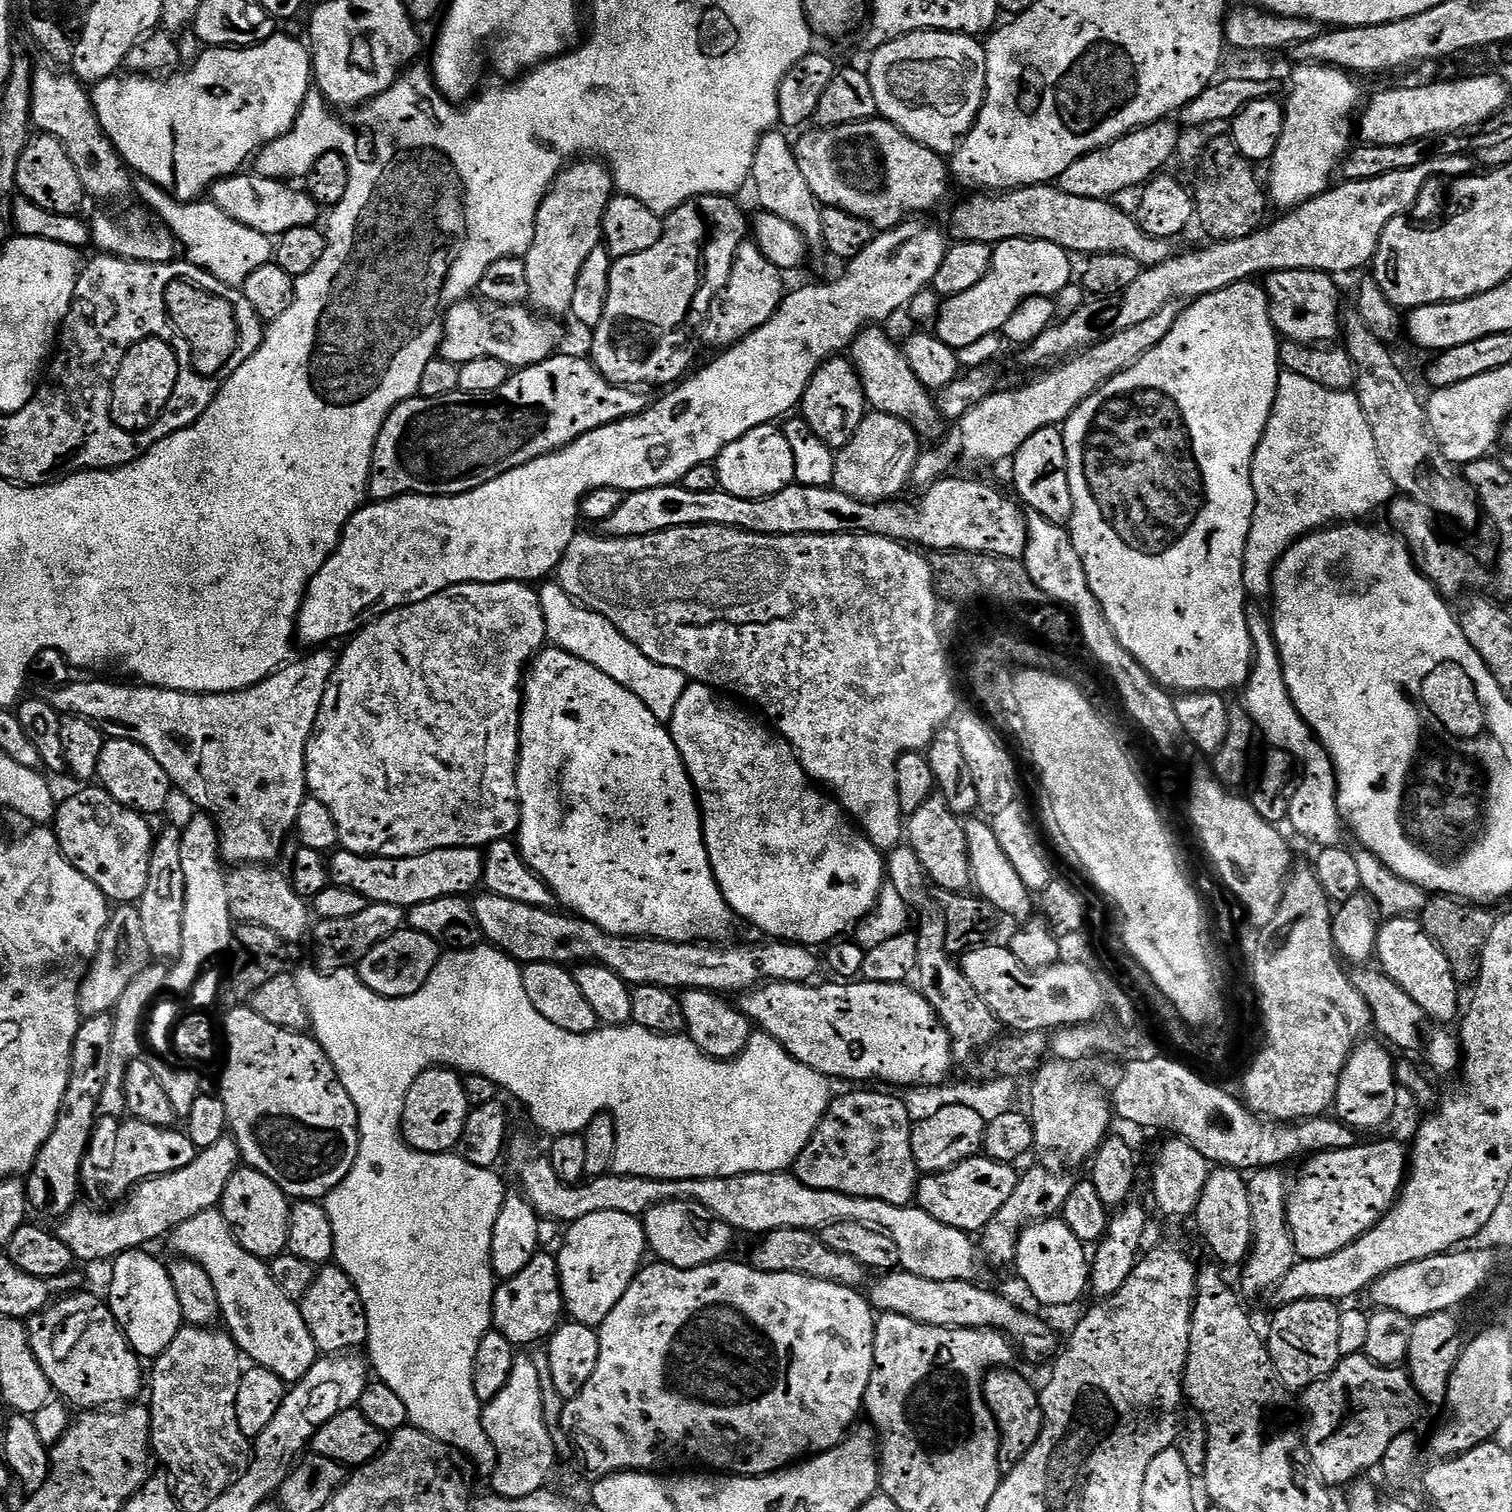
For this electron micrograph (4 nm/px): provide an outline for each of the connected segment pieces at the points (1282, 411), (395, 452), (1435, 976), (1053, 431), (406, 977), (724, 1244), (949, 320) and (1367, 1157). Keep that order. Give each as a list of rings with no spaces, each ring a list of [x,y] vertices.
[[[1285,371],[1278,378],[1276,401],[1252,459],[1252,485],[1256,505],[1244,551],[1244,591],[1252,598],[1271,593],[1272,573],[1290,545],[1322,528],[1368,518],[1364,516],[1391,505],[1398,492],[1378,454],[1370,422],[1366,422],[1355,391],[1335,392],[1318,382],[1310,382],[1310,378],[1302,378],[1302,374]]]
[[[554,354],[534,366],[513,371],[506,386],[494,390],[494,394],[458,391],[442,398],[426,398],[417,394],[394,406],[372,451],[368,496],[373,501],[392,500],[396,496],[457,496],[518,466],[526,466],[526,462],[534,462],[534,458],[549,456],[590,430],[598,430],[644,411],[646,401],[636,393],[639,391],[635,387],[611,384],[591,359],[560,355]]]
[[[1411,916],[1385,919],[1379,925],[1374,956],[1377,961],[1380,959],[1379,967],[1384,975],[1398,982],[1398,986],[1402,986],[1402,990],[1406,990],[1406,994],[1410,994],[1410,998],[1422,1006],[1429,1020],[1440,1026],[1448,1026],[1452,1019],[1455,1021],[1461,1015],[1461,985],[1454,978],[1454,970],[1450,970],[1450,962],[1446,962],[1446,954],[1438,950],[1419,919]]]
[[[1059,427],[1043,428],[1030,434],[1030,438],[1022,442],[1016,455],[1012,457],[1010,467],[1012,467],[1012,484],[1017,492],[1015,495],[1022,501],[1025,509],[1046,518],[1052,524],[1071,525],[1074,494],[1070,488],[1064,433]]]
[[[405,927],[390,938],[378,942],[378,946],[374,946],[360,959],[358,975],[360,981],[374,990],[377,996],[401,1000],[403,996],[422,990],[426,978],[430,978],[441,955],[441,945],[436,944],[434,938],[426,938],[426,934],[418,934],[414,929]]]
[[[671,1200],[665,1204],[655,1204],[642,1217],[644,1237],[653,1256],[661,1264],[675,1268],[697,1268],[703,1264],[712,1264],[729,1255],[734,1230],[722,1222],[706,1206],[689,1200]]]
[[[1007,240],[995,245],[992,269],[978,282],[957,296],[941,303],[934,317],[934,335],[946,346],[957,350],[969,348],[974,342],[995,336],[1026,298],[1035,296],[1059,297],[1059,292],[1072,280],[1073,257],[1062,246],[1045,240]]]
[[[1380,1140],[1377,1144],[1357,1143],[1355,1148],[1321,1152],[1313,1155],[1304,1168],[1300,1182],[1289,1193],[1289,1226],[1300,1260],[1326,1258],[1360,1236],[1365,1236],[1400,1199],[1405,1179],[1410,1171],[1410,1152],[1396,1140]]]

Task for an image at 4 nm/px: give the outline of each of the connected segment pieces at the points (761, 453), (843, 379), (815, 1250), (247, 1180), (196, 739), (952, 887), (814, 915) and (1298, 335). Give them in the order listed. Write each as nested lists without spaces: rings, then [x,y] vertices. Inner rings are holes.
[[[775,423],[763,424],[730,442],[716,457],[716,469],[720,479],[720,488],[734,494],[734,498],[766,498],[786,490],[795,481],[794,450],[786,442],[783,431]]]
[[[843,355],[834,356],[817,370],[814,378],[806,386],[804,396],[800,400],[799,415],[830,446],[833,450],[845,448],[854,438],[858,426],[862,426],[866,415],[866,401],[860,375],[856,373],[856,366],[851,359]]]
[[[779,1228],[767,1233],[761,1240],[764,1241],[761,1242],[760,1249],[750,1257],[750,1263],[752,1267],[763,1272],[797,1272],[803,1276],[857,1290],[863,1289],[864,1283],[869,1283],[870,1272],[862,1266],[862,1262],[857,1262],[846,1254],[838,1254],[836,1250],[830,1250],[830,1246],[826,1246],[826,1242],[822,1242],[820,1235],[815,1232]]]
[[[247,1166],[237,1168],[230,1182],[226,1182],[218,1211],[226,1218],[237,1242],[259,1260],[271,1261],[273,1256],[279,1256],[287,1249],[290,1200],[277,1184],[266,1178],[266,1174]]]
[[[316,650],[313,656],[308,656],[305,660],[299,658],[293,659],[284,667],[272,673],[260,684],[252,688],[247,688],[241,692],[209,692],[201,694],[198,692],[179,692],[169,688],[153,688],[151,686],[137,686],[132,684],[111,684],[108,680],[80,680],[62,686],[53,688],[47,693],[46,699],[54,710],[60,713],[61,717],[81,716],[91,720],[105,737],[110,740],[125,740],[126,742],[138,742],[142,750],[150,750],[154,754],[154,762],[166,770],[166,774],[174,785],[177,793],[181,792],[192,804],[197,804],[199,811],[204,814],[211,814],[215,823],[218,825],[218,835],[220,837],[220,855],[223,863],[228,866],[243,866],[254,864],[257,866],[267,865],[268,860],[272,860],[280,852],[280,843],[284,840],[284,835],[291,833],[296,826],[298,810],[306,798],[308,792],[308,783],[304,777],[304,763],[306,762],[306,742],[314,730],[314,722],[318,718],[318,710],[322,706],[322,698],[326,694],[326,686],[336,669],[338,659],[337,653],[332,650]]]
[[[939,794],[928,796],[926,802],[922,802],[922,806],[912,816],[907,817],[907,847],[912,848],[914,854],[918,854],[918,862],[922,862],[929,881],[937,889],[967,893],[973,887],[968,839],[964,825],[965,821],[950,810],[946,798]]]
[[[695,682],[689,683],[689,686],[686,691],[682,694],[682,698],[678,698],[678,706],[674,706],[674,714],[672,715],[670,721],[670,731],[674,742],[678,746],[678,754],[682,754],[682,762],[686,766],[688,771],[688,776],[692,780],[692,784],[696,787],[696,799],[700,801],[700,819],[704,821],[704,841],[708,847],[708,857],[710,858],[710,866],[712,867],[712,873],[716,875],[716,881],[718,886],[722,890],[722,894],[726,898],[729,908],[732,909],[733,913],[737,917],[740,916],[744,920],[749,920],[754,927],[757,928],[760,932],[765,932],[765,937],[771,938],[773,941],[780,942],[784,941],[790,944],[803,944],[805,946],[817,946],[816,944],[821,944],[821,946],[827,946],[839,939],[841,939],[842,934],[848,934],[855,929],[856,925],[859,924],[864,917],[870,915],[872,909],[876,904],[876,899],[878,899],[880,894],[880,888],[886,883],[886,860],[885,857],[880,853],[876,847],[871,844],[868,840],[868,837],[860,831],[859,827],[849,817],[846,815],[843,808],[840,807],[839,803],[831,795],[825,794],[819,787],[813,786],[809,779],[808,775],[804,772],[803,766],[800,764],[800,761],[797,760],[795,752],[792,751],[792,748],[788,745],[787,740],[783,736],[777,734],[763,719],[755,720],[750,713],[747,712],[749,709],[747,707],[741,706],[735,699],[729,698],[727,695],[721,694],[719,691],[716,691],[710,687],[709,684],[698,684]]]
[[[1282,270],[1269,272],[1262,287],[1268,294],[1272,325],[1285,341],[1293,344],[1327,345],[1341,335],[1340,292],[1327,272]],[[1268,280],[1268,281],[1267,281]]]

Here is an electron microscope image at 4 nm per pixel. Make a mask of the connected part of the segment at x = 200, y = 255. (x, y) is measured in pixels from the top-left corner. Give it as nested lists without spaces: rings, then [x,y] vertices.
[[[133,175],[132,192],[144,205],[158,217],[159,223],[171,230],[179,247],[186,255],[187,263],[198,266],[203,272],[208,272],[223,284],[243,286],[246,278],[258,270],[258,266],[269,263],[274,256],[274,244],[269,237],[258,230],[250,230],[250,226],[242,226],[242,222],[234,222],[219,206],[211,202],[193,202],[183,204],[169,196],[150,178]]]

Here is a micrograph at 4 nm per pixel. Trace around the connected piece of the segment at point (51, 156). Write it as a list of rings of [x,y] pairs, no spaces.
[[[36,134],[29,139],[28,145],[18,158],[18,174],[16,187],[19,195],[25,200],[34,202],[34,206],[42,206],[42,210],[50,210],[54,214],[75,216],[81,210],[86,193],[82,182],[78,182],[78,170],[74,170],[74,162],[70,162],[70,154],[58,142],[58,138]]]

